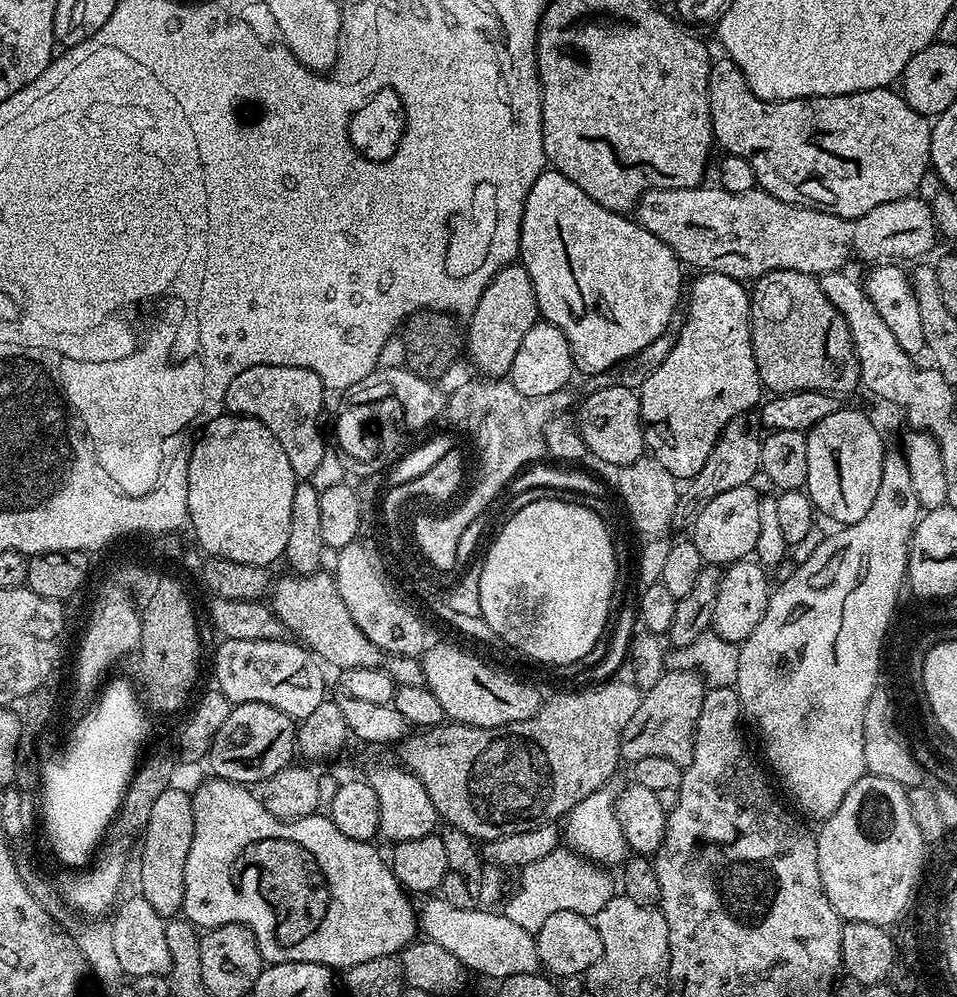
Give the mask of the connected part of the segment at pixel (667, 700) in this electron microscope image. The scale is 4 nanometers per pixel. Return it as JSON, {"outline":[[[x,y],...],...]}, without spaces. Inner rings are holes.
{"outline":[[[668,670],[663,673],[640,697],[638,711],[630,718],[630,726],[622,730],[620,754],[625,761],[631,762],[638,758],[670,758],[670,762],[678,762],[680,768],[687,768],[692,761],[692,743],[698,726],[698,714],[702,710],[702,698],[706,685],[695,672],[677,672]]]}

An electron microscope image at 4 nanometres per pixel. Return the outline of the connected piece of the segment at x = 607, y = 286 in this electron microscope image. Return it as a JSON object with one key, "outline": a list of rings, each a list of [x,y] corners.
{"outline":[[[555,170],[543,172],[538,178],[538,182],[534,182],[534,186],[530,186],[530,194],[526,194],[518,260],[524,265],[526,274],[530,274],[530,282],[534,282],[534,298],[540,307],[541,317],[549,320],[554,326],[558,326],[562,330],[562,334],[566,334],[566,342],[570,342],[570,354],[577,373],[604,372],[607,368],[614,367],[613,369],[615,369],[617,366],[623,365],[625,360],[638,354],[638,350],[642,350],[642,346],[650,346],[650,342],[654,342],[654,338],[658,338],[658,334],[662,334],[662,330],[666,330],[668,323],[677,315],[676,307],[679,304],[681,307],[682,304],[682,288],[680,292],[682,265],[670,250],[670,246],[666,246],[666,242],[654,238],[654,234],[650,234],[650,230],[646,230],[641,224],[637,224],[635,219],[619,212],[606,210],[606,206],[598,206],[598,202],[594,202],[594,198],[590,198],[590,194],[586,194],[574,182],[570,182],[570,178],[566,178]]]}

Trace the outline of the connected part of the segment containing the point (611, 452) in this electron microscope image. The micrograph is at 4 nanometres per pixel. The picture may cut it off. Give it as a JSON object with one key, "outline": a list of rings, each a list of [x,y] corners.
{"outline":[[[612,382],[597,392],[592,392],[578,409],[580,434],[585,440],[587,451],[604,464],[619,466],[634,462],[645,455],[644,425],[640,419],[640,398],[633,389],[623,388]]]}

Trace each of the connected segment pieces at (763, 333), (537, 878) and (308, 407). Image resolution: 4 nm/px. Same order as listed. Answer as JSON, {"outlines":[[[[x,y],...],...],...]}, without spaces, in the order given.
{"outlines":[[[[774,270],[750,288],[752,349],[760,383],[769,393],[818,390],[845,394],[861,387],[860,367],[846,318],[822,294],[819,279],[798,270]]],[[[567,846],[555,848],[553,852],[546,854],[546,858],[538,862],[530,862],[530,866],[519,869],[520,881],[517,882],[512,897],[502,905],[502,911],[510,918],[510,922],[515,922],[516,925],[522,926],[522,930],[533,934],[542,926],[542,922],[546,922],[546,918],[550,918],[550,914],[558,914],[558,910],[574,910],[574,914],[595,918],[598,910],[602,910],[602,906],[606,906],[606,902],[610,902],[614,895],[614,889],[612,889],[614,876],[608,872],[611,871],[585,859]]],[[[250,366],[250,370],[242,370],[230,387],[226,390],[224,407],[233,416],[249,416],[262,422],[278,438],[282,450],[286,450],[286,459],[290,461],[290,468],[294,470],[297,481],[311,481],[312,475],[322,463],[326,451],[324,436],[320,433],[320,416],[325,415],[323,406],[324,383],[314,370],[299,368],[298,366]]]]}

